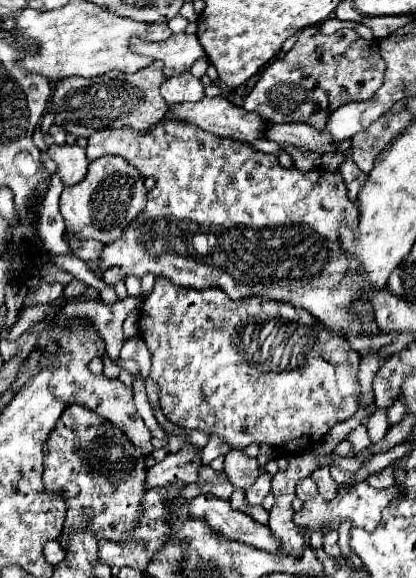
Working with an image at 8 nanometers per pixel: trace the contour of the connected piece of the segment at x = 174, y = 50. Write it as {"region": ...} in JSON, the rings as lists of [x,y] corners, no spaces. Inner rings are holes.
{"region":[[[188,33],[172,35],[170,39],[158,41],[158,43],[144,41],[140,37],[132,37],[130,47],[136,55],[154,57],[154,59],[162,61],[164,77],[174,77],[174,75],[188,71],[192,67],[192,63],[204,55],[204,49],[198,43],[198,37],[188,35]]]}

